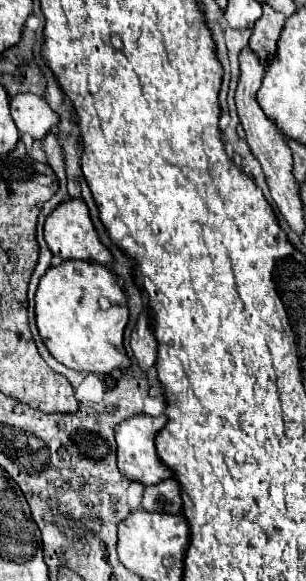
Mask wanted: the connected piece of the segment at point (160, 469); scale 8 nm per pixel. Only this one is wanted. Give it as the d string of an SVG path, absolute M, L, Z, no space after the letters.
M137 414L131 416L127 420L123 420L121 424L117 424L115 428L115 438L117 438L117 464L123 476L141 482L143 486L149 484L159 484L161 480L167 480L169 476L173 476L173 470L167 468L155 450L155 436L157 432L165 426L165 414L161 416L149 416L149 414Z

